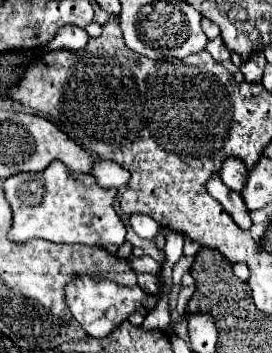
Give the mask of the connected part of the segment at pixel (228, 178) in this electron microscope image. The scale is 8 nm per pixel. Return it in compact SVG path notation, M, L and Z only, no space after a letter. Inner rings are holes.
M231 157L223 163L223 169L219 171L219 177L229 189L241 193L243 187L245 187L245 181L247 181L247 173L249 173L247 167L239 159Z

